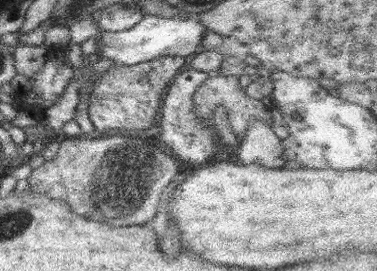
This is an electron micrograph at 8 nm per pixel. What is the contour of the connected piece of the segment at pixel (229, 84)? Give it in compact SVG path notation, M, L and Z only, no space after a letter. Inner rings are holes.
M212 74L208 77L208 80L204 80L198 87L198 90L194 93L194 113L204 121L209 122L213 116L213 112L217 106L224 106L230 121L230 126L234 134L239 140L246 135L246 129L248 129L248 123L252 117L256 119L264 119L268 125L273 123L270 109L267 108L260 100L252 100L246 96L245 90L240 87L239 77L236 75L222 76L220 74Z

